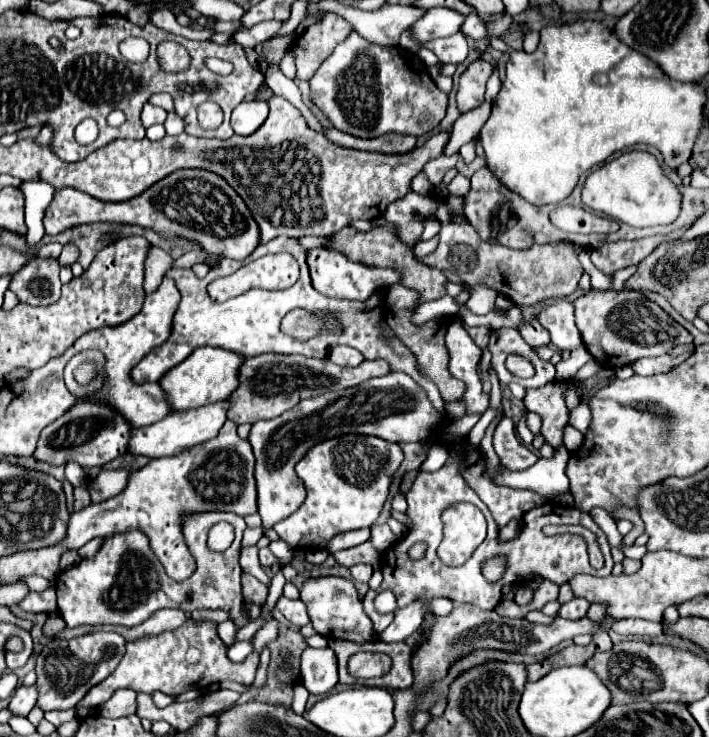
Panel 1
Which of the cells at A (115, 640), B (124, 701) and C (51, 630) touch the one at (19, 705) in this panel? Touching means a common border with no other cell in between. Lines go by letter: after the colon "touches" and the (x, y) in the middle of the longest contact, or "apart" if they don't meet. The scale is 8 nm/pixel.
A: touches (36, 693)
B: apart
C: apart

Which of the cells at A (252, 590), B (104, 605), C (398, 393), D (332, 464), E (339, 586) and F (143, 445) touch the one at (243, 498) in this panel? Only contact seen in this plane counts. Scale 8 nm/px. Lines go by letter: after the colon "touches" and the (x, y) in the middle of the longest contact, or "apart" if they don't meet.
A: apart
B: touches (184, 539)
C: touches (253, 474)
D: apart
E: apart
F: touches (191, 447)

